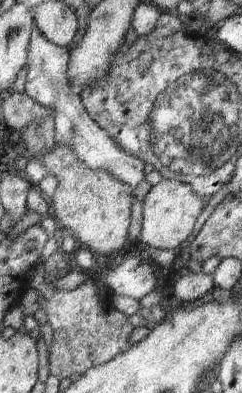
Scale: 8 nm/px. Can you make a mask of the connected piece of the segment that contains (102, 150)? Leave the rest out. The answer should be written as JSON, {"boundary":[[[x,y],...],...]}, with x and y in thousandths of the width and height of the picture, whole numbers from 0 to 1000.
{"boundary":[[[140,66],[120,99],[112,130],[116,183],[107,186],[103,234],[149,262],[227,282],[223,359],[285,369],[302,392],[351,415],[376,433],[438,433],[558,481],[599,453],[595,412],[521,389],[368,293],[339,267],[322,234],[293,232],[277,198],[277,160],[285,130],[273,122],[202,107],[165,76]]]}

